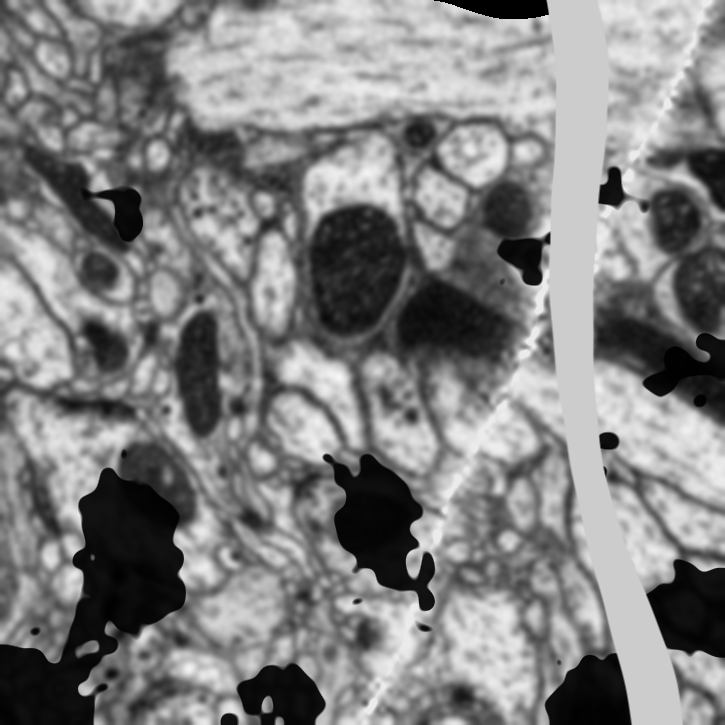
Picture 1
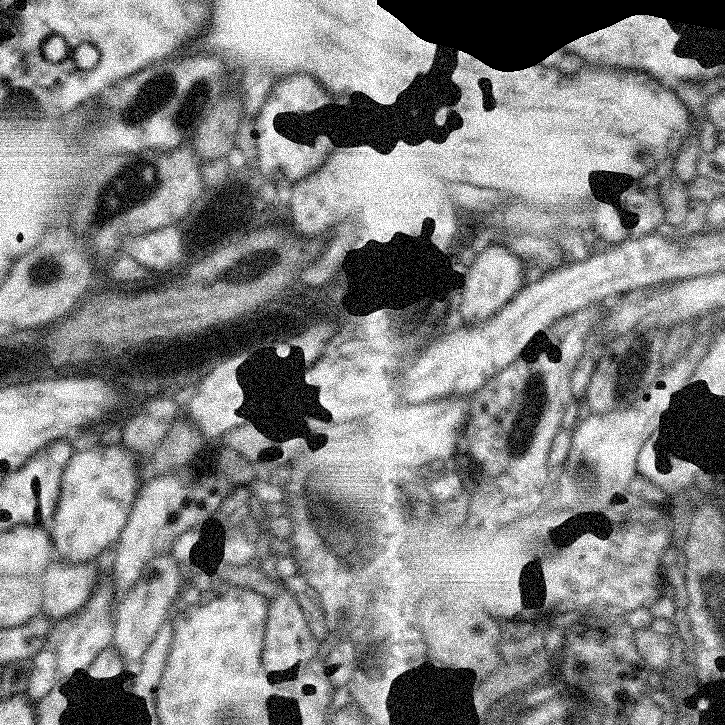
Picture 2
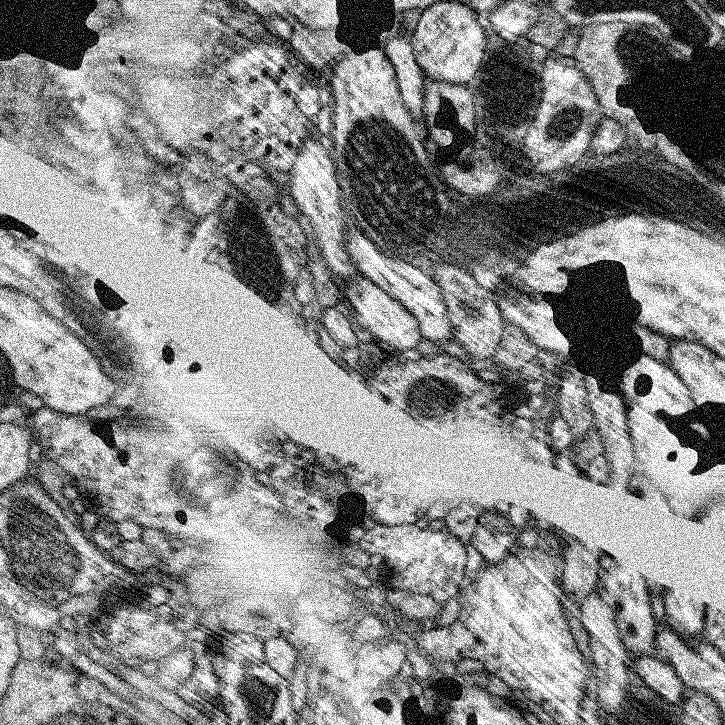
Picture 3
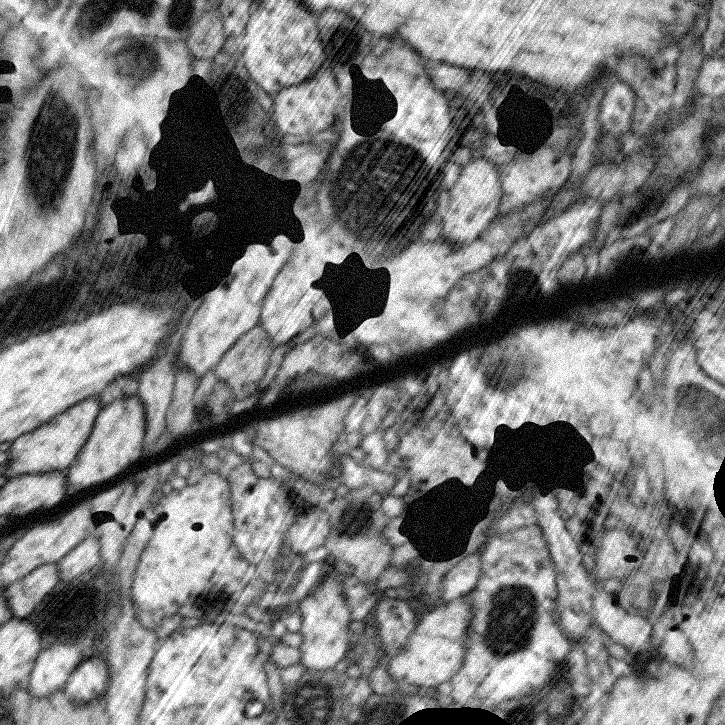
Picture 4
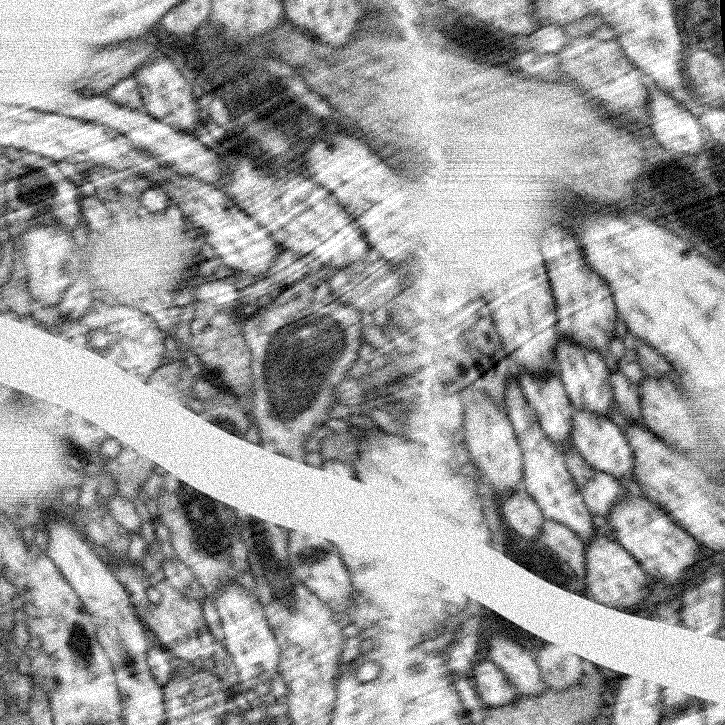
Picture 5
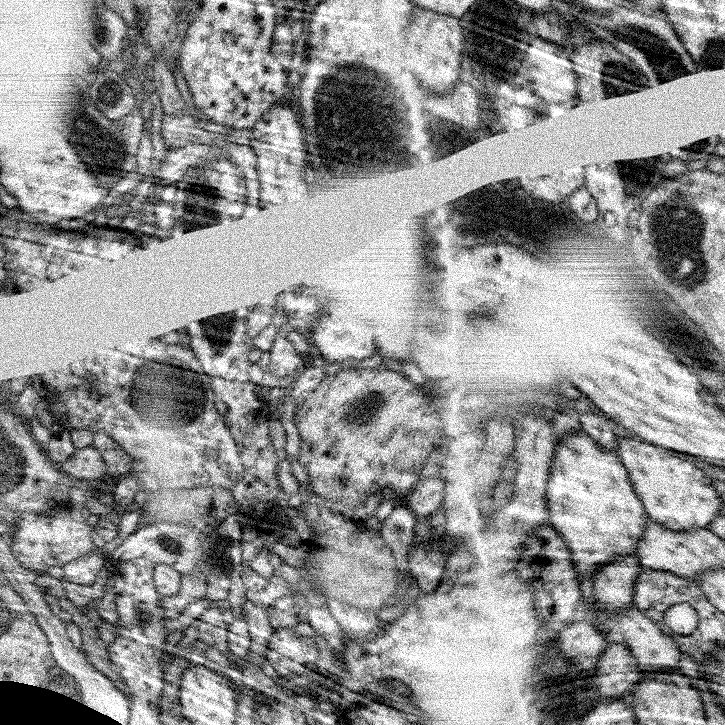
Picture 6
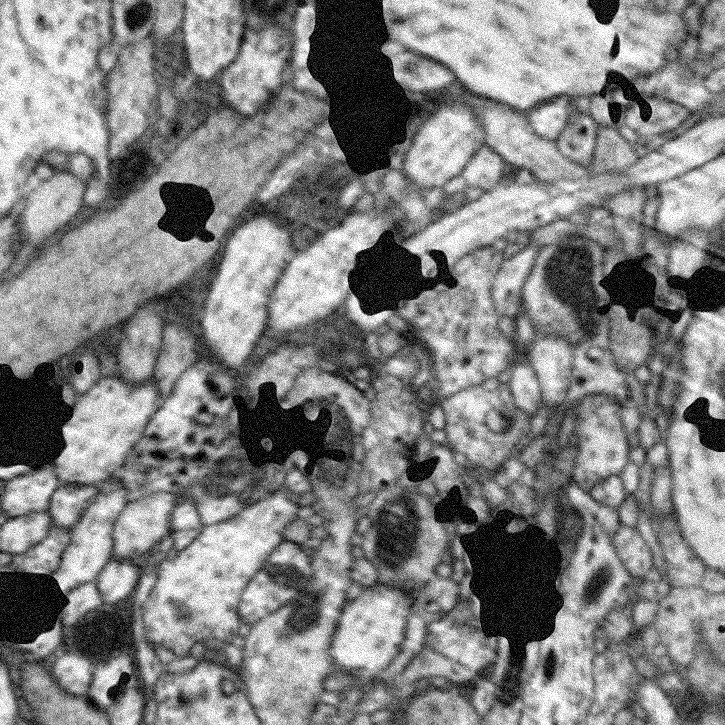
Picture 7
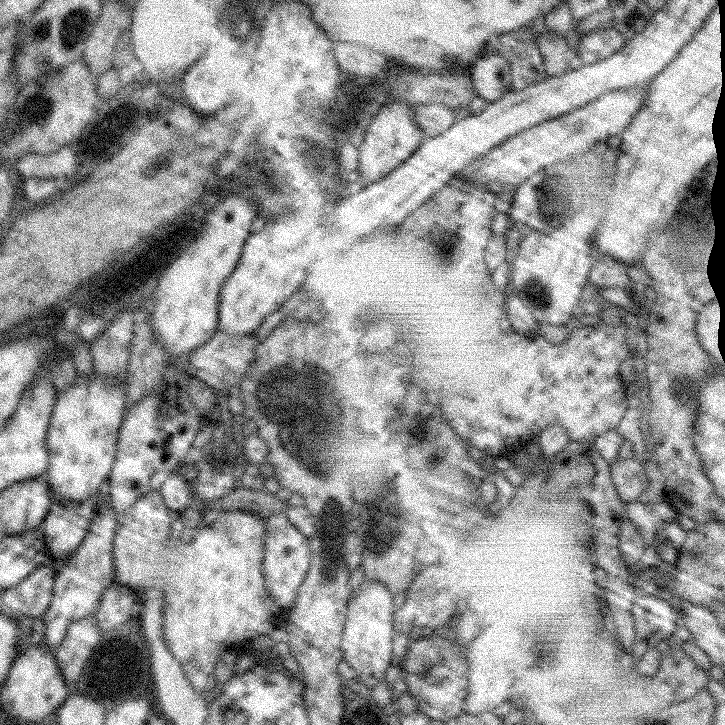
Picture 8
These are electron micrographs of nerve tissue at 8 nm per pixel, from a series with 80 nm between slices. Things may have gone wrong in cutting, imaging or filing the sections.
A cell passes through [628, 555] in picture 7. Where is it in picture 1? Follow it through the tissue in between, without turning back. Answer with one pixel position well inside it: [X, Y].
[75, 584]

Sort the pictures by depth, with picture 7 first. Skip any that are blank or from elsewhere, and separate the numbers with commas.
7, 5, 8, 2, 4, 1, 3, 6

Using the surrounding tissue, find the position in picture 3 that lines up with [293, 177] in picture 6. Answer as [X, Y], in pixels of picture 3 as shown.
[339, 233]

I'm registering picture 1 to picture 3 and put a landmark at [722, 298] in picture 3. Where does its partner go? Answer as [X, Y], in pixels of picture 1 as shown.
[695, 455]

